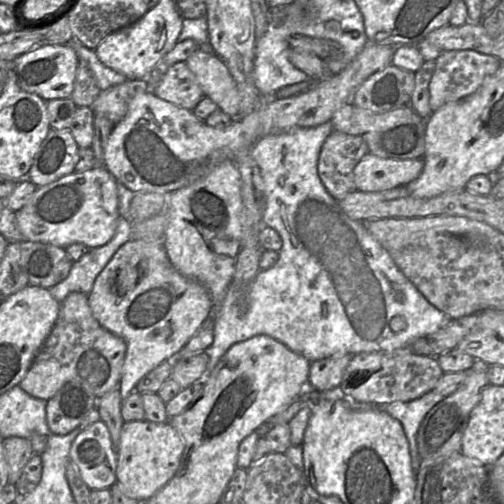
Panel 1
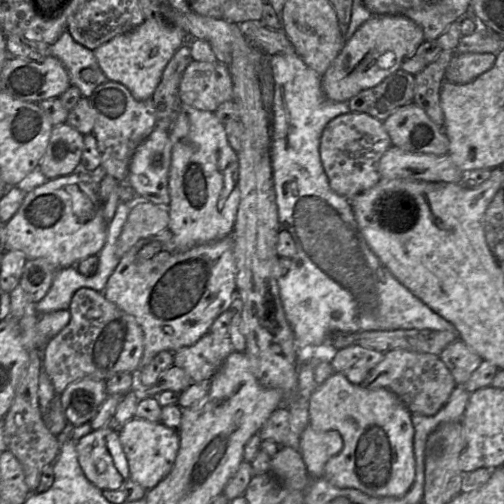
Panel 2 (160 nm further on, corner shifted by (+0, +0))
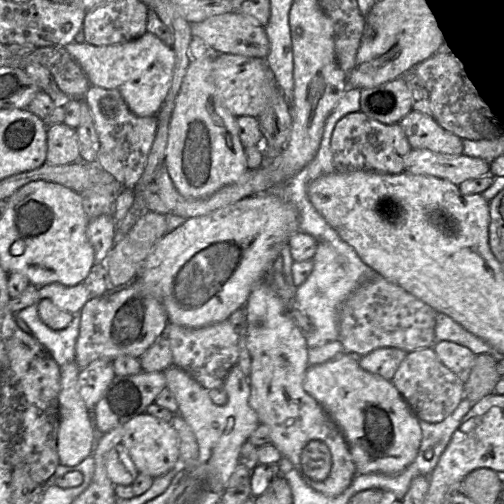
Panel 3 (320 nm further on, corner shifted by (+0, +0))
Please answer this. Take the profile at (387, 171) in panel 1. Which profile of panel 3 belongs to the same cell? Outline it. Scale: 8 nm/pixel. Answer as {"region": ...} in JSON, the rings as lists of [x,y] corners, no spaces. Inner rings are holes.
{"region":[[[412,148],[405,160],[405,171],[437,176],[460,185],[469,178],[486,175],[490,163],[465,153],[444,154],[426,148]]]}

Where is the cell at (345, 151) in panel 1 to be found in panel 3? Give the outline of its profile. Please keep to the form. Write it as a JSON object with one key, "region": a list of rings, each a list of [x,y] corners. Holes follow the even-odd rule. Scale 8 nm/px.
{"region":[[[363,111],[350,112],[336,123],[331,135],[330,147],[337,171],[365,170],[385,174],[405,171],[405,160],[412,149],[399,123],[382,123]]]}

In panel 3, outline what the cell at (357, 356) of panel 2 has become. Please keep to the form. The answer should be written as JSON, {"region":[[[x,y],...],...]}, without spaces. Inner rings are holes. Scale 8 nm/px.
{"region":[[[381,347],[358,357],[358,363],[364,370],[391,380],[407,352],[396,347]]]}

